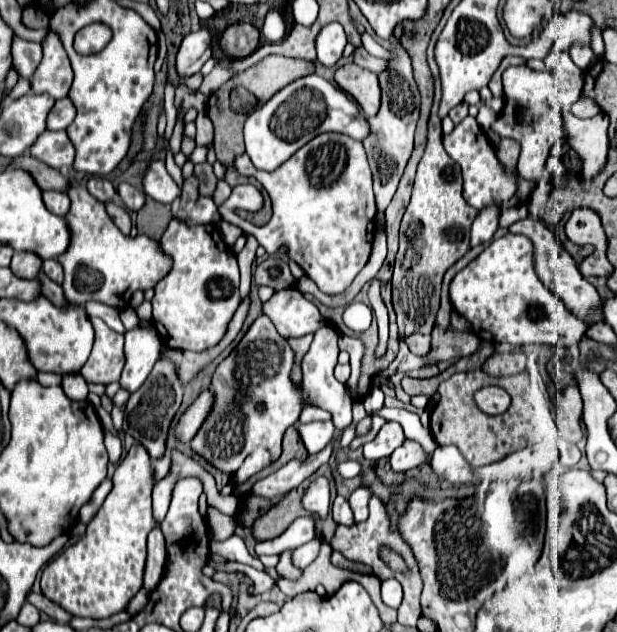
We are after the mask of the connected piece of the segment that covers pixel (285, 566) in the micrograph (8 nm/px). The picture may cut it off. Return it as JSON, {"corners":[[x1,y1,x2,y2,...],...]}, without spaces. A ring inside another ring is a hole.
{"corners":[[284,552,284,554,280,556,280,562,278,562,276,570,278,570,280,576,292,578,292,580,296,580,296,578,302,574,302,570,298,570,298,568,292,566,292,562,290,562,290,552]]}

